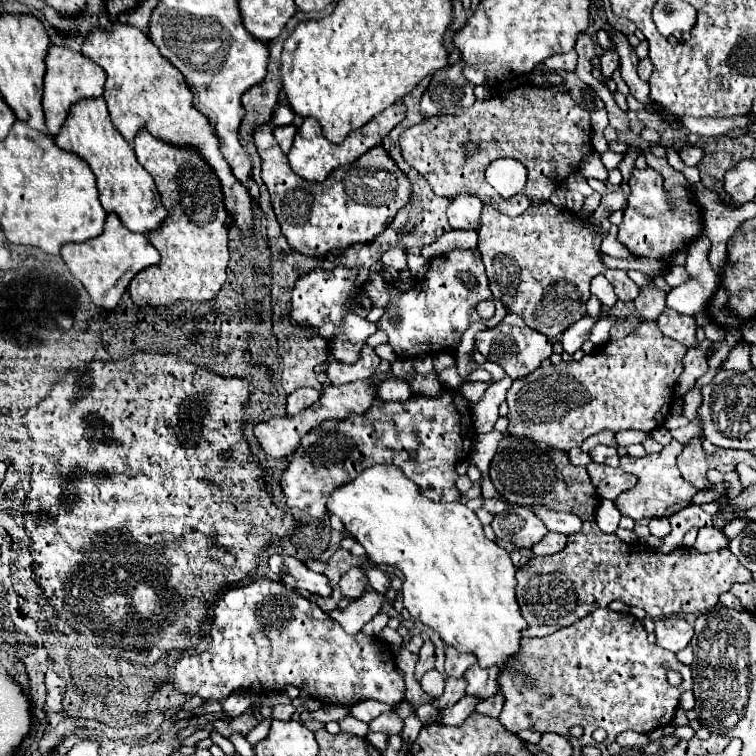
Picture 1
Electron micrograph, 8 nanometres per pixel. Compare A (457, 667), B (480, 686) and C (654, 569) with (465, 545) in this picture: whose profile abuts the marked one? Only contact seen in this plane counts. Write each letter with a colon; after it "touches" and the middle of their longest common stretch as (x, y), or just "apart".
A: touches (463, 651)
B: touches (487, 667)
C: touches (518, 605)

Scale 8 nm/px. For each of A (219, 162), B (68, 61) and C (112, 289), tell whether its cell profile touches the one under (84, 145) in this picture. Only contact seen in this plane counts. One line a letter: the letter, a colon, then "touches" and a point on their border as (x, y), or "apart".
A: touches (114, 124)
B: touches (71, 107)
C: touches (124, 225)

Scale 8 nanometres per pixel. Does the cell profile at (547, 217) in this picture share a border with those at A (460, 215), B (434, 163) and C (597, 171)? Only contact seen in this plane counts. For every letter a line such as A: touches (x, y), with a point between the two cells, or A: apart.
A: touches (482, 212)
B: touches (514, 216)
C: apart

